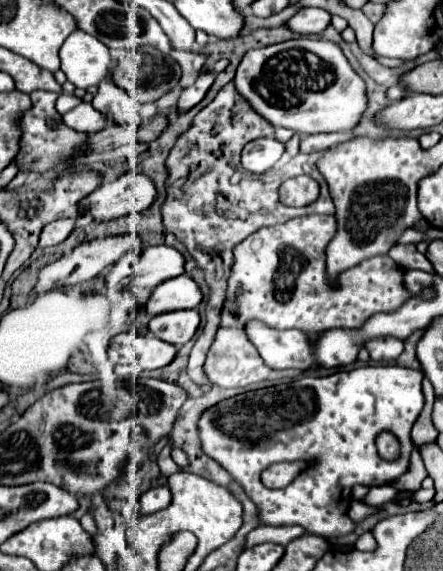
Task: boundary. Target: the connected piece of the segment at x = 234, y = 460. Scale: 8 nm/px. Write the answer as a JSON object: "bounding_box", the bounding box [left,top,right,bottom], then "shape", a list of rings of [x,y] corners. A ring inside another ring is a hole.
{"bounding_box":[199,365,423,537],"shape":[[[401,365],[359,367],[353,371],[339,371],[327,377],[303,377],[291,383],[247,391],[209,407],[199,417],[199,439],[205,455],[215,459],[247,493],[259,511],[261,525],[301,525],[307,533],[329,537],[343,537],[355,531],[355,523],[347,517],[351,505],[351,489],[355,485],[375,487],[399,479],[409,469],[411,451],[417,445],[411,439],[413,421],[423,409],[421,393],[423,373]],[[381,429],[391,429],[401,445],[403,455],[397,461],[383,461],[375,449],[375,437]],[[279,461],[307,461],[309,465],[285,489],[267,489],[261,483],[261,471]]]}

